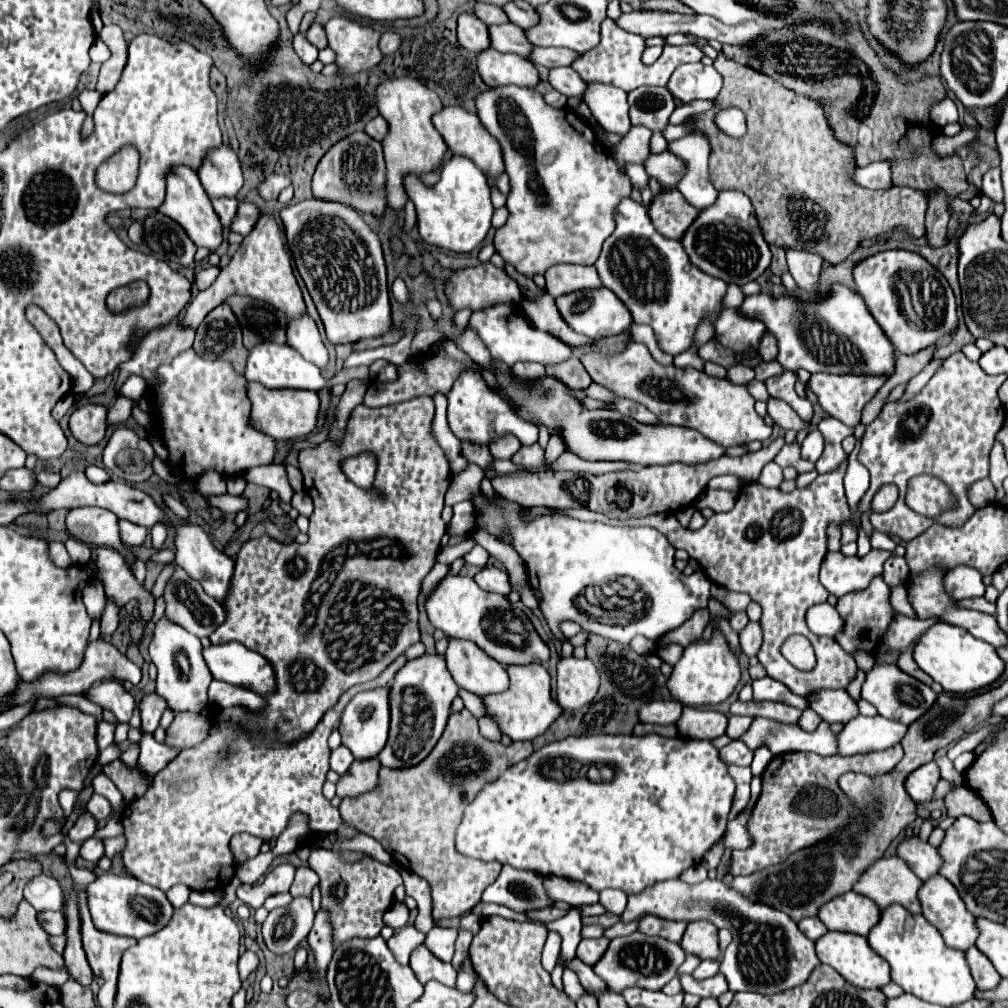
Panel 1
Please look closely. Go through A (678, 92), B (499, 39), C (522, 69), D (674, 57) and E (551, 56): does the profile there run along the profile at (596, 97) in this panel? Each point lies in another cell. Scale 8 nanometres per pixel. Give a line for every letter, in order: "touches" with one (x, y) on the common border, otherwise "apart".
A: apart
B: apart
C: apart
D: touches (609, 83)
E: apart

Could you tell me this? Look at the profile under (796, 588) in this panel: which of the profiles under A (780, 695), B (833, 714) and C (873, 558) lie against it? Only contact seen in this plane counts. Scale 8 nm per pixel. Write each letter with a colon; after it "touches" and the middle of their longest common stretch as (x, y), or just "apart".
A: touches (785, 685)
B: touches (825, 688)
C: touches (819, 575)

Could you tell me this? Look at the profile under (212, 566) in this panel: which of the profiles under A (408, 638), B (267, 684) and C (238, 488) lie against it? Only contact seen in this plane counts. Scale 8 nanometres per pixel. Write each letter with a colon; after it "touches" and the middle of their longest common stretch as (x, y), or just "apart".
A: touches (229, 582)
B: apart
C: apart

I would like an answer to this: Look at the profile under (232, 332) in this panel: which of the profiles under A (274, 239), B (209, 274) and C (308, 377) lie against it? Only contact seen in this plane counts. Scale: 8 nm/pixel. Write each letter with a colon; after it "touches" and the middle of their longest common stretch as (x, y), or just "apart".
A: touches (208, 313)
B: apart
C: touches (246, 362)

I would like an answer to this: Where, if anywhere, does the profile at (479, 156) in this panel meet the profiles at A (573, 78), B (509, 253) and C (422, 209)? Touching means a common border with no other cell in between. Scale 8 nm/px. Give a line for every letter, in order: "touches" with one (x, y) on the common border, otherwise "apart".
A: apart
B: touches (494, 139)
C: touches (471, 162)

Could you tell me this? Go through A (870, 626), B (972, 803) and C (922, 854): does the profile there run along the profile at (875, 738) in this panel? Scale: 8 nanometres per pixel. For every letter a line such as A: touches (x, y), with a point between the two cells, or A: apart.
A: apart
B: apart
C: apart

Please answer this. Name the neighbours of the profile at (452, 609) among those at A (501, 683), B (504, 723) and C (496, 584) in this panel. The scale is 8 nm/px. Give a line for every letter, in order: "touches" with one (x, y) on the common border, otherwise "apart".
A: touches (480, 649)
B: touches (524, 664)
C: touches (484, 590)

